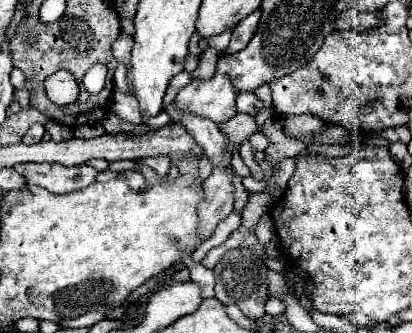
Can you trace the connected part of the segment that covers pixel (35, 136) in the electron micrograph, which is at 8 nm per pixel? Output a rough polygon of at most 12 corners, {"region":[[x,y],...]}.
{"region":[[39,124],[27,130],[23,136],[25,144],[39,144],[45,128]]}

